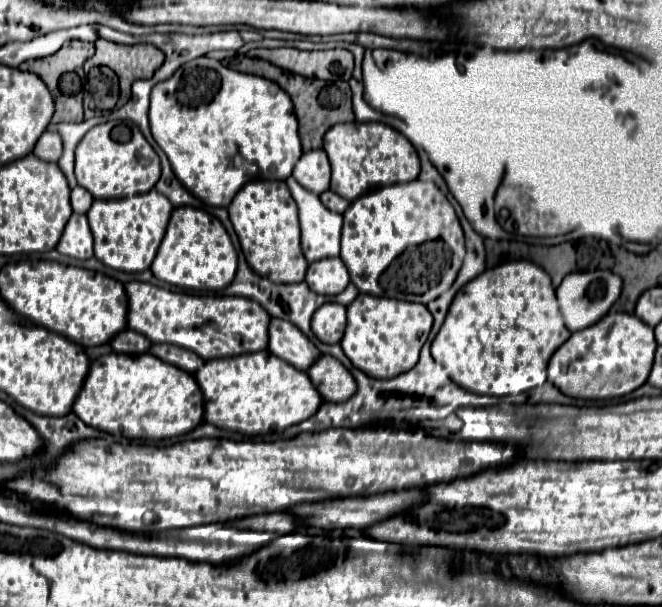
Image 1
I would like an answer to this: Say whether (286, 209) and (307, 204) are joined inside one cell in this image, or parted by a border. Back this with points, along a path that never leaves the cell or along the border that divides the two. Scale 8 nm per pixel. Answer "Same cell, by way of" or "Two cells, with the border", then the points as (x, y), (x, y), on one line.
Two cells, with the border (286, 181), (290, 194), (298, 207), (301, 247), (309, 263)

